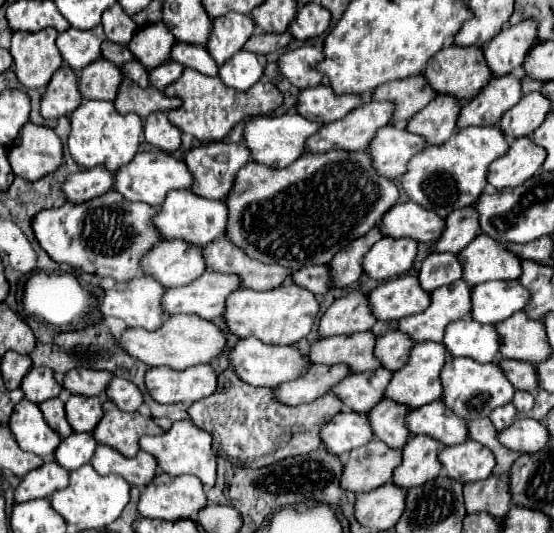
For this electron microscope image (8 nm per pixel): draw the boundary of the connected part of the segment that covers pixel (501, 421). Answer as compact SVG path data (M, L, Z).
M512 404L500 406L498 410L494 410L494 412L490 414L490 420L492 420L492 424L494 424L494 428L496 428L498 432L504 430L504 428L508 428L508 426L514 422L514 418L516 418L516 408L514 408Z

